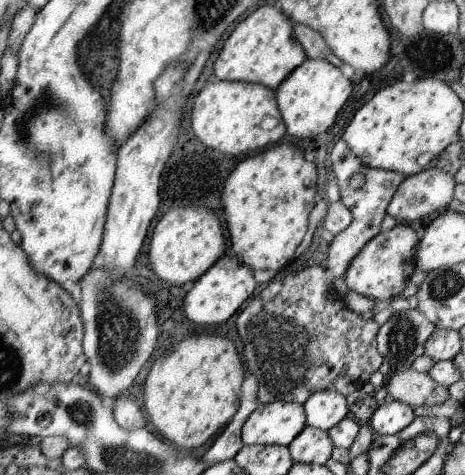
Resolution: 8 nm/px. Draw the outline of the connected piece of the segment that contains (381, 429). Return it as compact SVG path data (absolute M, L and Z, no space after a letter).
M402 401L379 405L369 418L376 436L396 434L414 422L414 408Z

